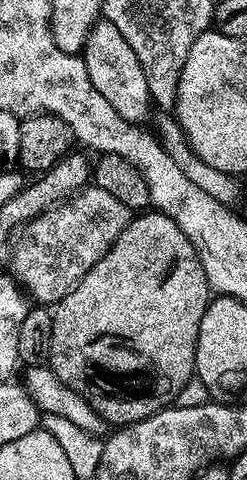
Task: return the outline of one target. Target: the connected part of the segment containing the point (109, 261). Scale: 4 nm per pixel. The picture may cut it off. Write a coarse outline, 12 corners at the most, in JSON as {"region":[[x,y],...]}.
{"region":[[137,213],[52,310],[47,365],[119,428],[195,375],[210,287]]}

